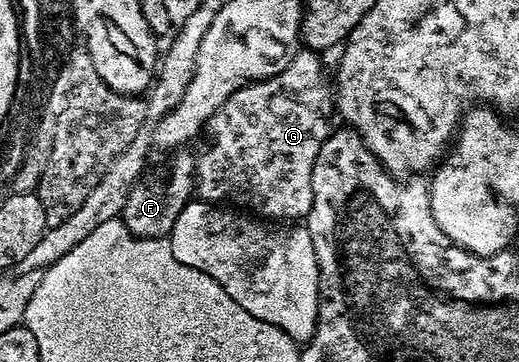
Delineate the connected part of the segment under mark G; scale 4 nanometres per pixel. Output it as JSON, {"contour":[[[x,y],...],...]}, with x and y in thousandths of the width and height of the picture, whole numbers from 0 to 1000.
{"contour":[[[582,135],[551,177],[549,196],[520,218],[501,218],[464,240],[416,312],[401,343],[405,398],[378,439],[374,503],[383,552],[414,566],[449,566],[520,610],[582,610],[601,577],[601,467],[617,401],[636,376],[636,315],[647,307],[640,240],[628,232],[620,174],[611,149]]]}

